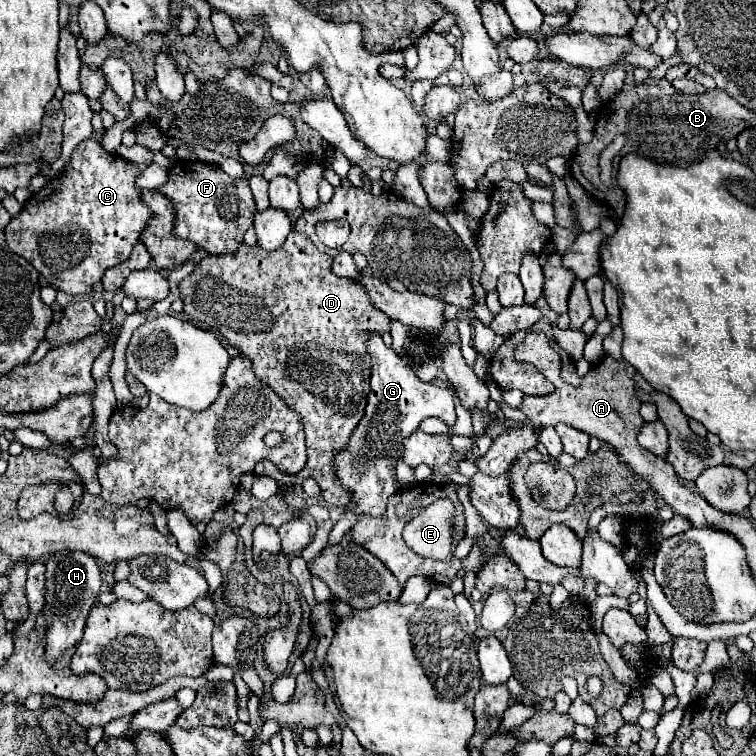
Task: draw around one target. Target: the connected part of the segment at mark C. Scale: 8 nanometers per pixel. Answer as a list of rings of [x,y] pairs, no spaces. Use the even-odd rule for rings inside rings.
[[[88,138],[80,142],[72,152],[72,162],[66,172],[60,178],[50,180],[40,192],[32,194],[22,212],[6,226],[8,246],[32,262],[52,288],[66,294],[90,294],[92,286],[102,280],[108,268],[122,264],[130,256],[132,246],[140,242],[140,234],[148,222],[156,218],[150,206],[142,200],[142,190],[136,186],[138,176],[140,168],[136,164],[118,154],[108,154],[98,140]]]

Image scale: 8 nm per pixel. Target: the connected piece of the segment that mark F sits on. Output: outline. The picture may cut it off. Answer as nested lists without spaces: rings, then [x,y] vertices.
[[[198,160],[174,162],[168,182],[160,188],[164,196],[172,198],[176,206],[176,230],[174,234],[194,242],[200,250],[210,254],[230,254],[240,246],[244,232],[254,226],[256,202],[248,180],[232,178],[222,168]]]

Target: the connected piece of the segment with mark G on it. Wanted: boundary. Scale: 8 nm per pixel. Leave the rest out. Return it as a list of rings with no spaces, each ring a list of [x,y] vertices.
[[[370,332],[366,340],[366,350],[372,358],[372,374],[370,374],[370,394],[366,404],[366,414],[360,420],[360,426],[356,426],[348,450],[344,454],[336,454],[336,472],[340,474],[340,482],[352,490],[352,504],[348,504],[348,510],[342,514],[338,524],[328,534],[328,546],[338,544],[344,534],[356,524],[358,514],[372,514],[380,516],[386,510],[386,500],[390,494],[402,488],[402,484],[396,480],[394,468],[400,460],[400,446],[402,440],[406,440],[418,424],[428,418],[428,404],[422,398],[422,392],[430,392],[434,388],[434,408],[448,408],[444,406],[444,398],[440,394],[442,388],[448,390],[448,386],[436,386],[436,384],[424,384],[414,370],[392,350],[384,344],[382,336],[378,332]]]

